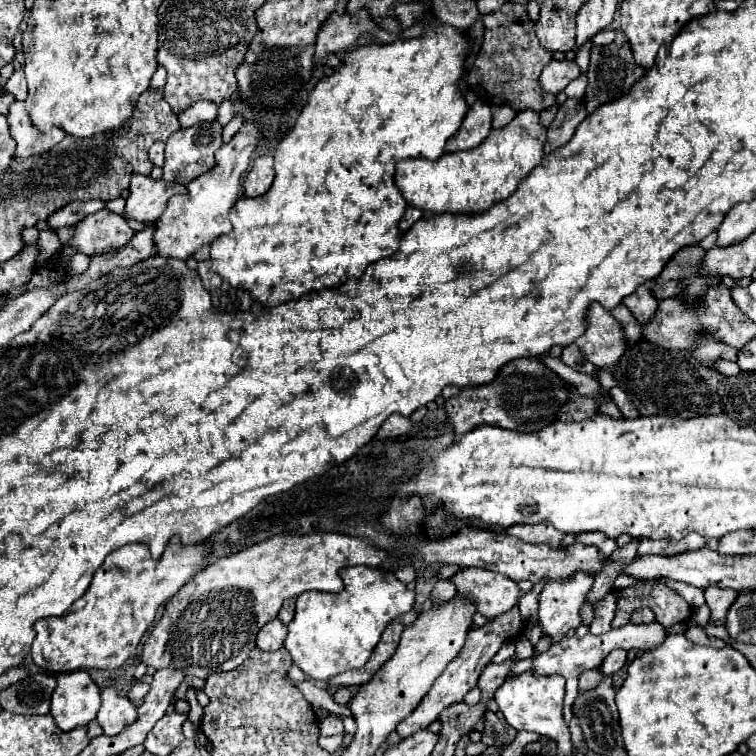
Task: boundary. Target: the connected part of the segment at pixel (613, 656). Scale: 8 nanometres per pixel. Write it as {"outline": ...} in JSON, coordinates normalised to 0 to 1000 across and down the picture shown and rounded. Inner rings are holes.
{"outline":[[[816,858],[816,861],[808,861],[808,864],[798,872],[795,885],[800,885],[800,890],[806,890],[806,893],[813,893],[816,888],[821,888],[821,885],[827,882],[827,877],[829,877],[829,861]]]}

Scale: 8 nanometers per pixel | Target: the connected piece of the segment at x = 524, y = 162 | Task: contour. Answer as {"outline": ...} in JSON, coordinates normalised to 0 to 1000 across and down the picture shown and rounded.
{"outline":[[[702,144],[684,149],[676,163],[663,171],[652,171],[647,181],[623,200],[604,200],[604,202],[586,202],[581,210],[533,210],[525,216],[522,226],[522,245],[528,247],[530,258],[544,274],[570,282],[597,282],[597,284],[628,284],[649,276],[655,269],[668,266],[689,239],[716,216],[718,210],[718,189],[721,189],[724,171],[713,165],[713,149],[702,149]]]}

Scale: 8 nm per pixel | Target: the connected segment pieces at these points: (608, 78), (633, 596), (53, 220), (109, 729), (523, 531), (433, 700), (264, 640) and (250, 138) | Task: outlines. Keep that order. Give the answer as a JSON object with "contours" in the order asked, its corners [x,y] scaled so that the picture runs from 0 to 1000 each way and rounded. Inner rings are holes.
{"contours":[[[[813,36],[813,54],[808,60],[784,60],[782,62],[782,83],[779,83],[779,94],[776,94],[776,102],[779,102],[779,112],[774,118],[774,126],[771,126],[771,134],[774,134],[774,144],[776,144],[776,152],[782,152],[787,144],[792,144],[795,139],[800,136],[808,136],[824,126],[832,123],[832,118],[851,102],[851,91],[845,86],[840,86],[837,81],[837,70],[835,70],[835,62],[832,62],[832,54],[829,49],[824,46],[824,41],[819,36]]],[[[851,769],[824,782],[816,782],[816,795],[819,798],[816,798],[813,819],[808,824],[811,829],[824,829],[827,824],[832,824],[835,811],[848,803],[858,803],[866,811],[866,819],[877,829],[903,824],[917,811],[917,806],[901,787],[880,776],[877,771],[864,771],[864,769]]],[[[120,263],[120,266],[97,266],[86,274],[81,274],[78,279],[73,279],[70,284],[62,287],[62,298],[67,303],[81,303],[89,298],[99,298],[99,292],[107,292],[110,287],[139,276],[139,266],[134,263]]],[[[152,906],[134,909],[134,927],[136,933],[126,954],[134,959],[139,972],[155,972],[165,959],[181,951],[181,935],[168,922],[160,922]]],[[[713,692],[713,694],[679,694],[676,700],[668,702],[676,710],[687,710],[689,716],[702,716],[702,721],[739,721],[742,713],[747,710],[739,705],[731,694],[726,692]]],[[[681,800],[679,806],[673,806],[671,811],[663,811],[660,816],[652,816],[649,821],[644,821],[639,829],[623,829],[618,835],[618,848],[610,858],[610,864],[591,880],[591,885],[578,896],[578,901],[573,903],[573,909],[567,911],[567,917],[557,925],[557,930],[552,933],[552,938],[538,948],[533,951],[528,959],[525,959],[525,970],[530,975],[541,975],[557,964],[565,964],[567,956],[573,956],[581,943],[594,935],[597,930],[604,930],[612,925],[612,919],[626,911],[631,906],[631,898],[634,898],[634,890],[642,885],[644,877],[649,877],[649,872],[655,869],[655,864],[663,858],[663,853],[668,848],[676,848],[681,843],[687,843],[689,837],[694,835],[694,827],[692,827],[692,816],[687,811],[687,803]]],[[[372,819],[356,821],[356,827],[348,827],[348,832],[343,835],[340,856],[345,861],[366,861],[374,856],[377,840],[380,840],[380,827],[372,824]]],[[[329,163],[321,165],[303,189],[287,197],[284,202],[287,221],[279,229],[263,231],[258,239],[250,239],[250,255],[226,261],[221,276],[216,279],[205,300],[205,313],[202,313],[205,337],[247,345],[261,329],[276,324],[284,313],[306,306],[300,282],[313,266],[313,255],[319,253],[319,234],[329,221],[332,202],[340,187],[343,187],[343,168]]]]}

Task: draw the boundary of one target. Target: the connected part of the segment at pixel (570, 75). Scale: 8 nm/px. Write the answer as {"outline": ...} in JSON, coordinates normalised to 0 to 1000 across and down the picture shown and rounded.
{"outline":[[[726,81],[716,97],[716,115],[724,120],[724,123],[742,123],[753,107],[763,104],[766,102],[766,89],[758,83],[758,81]]]}

